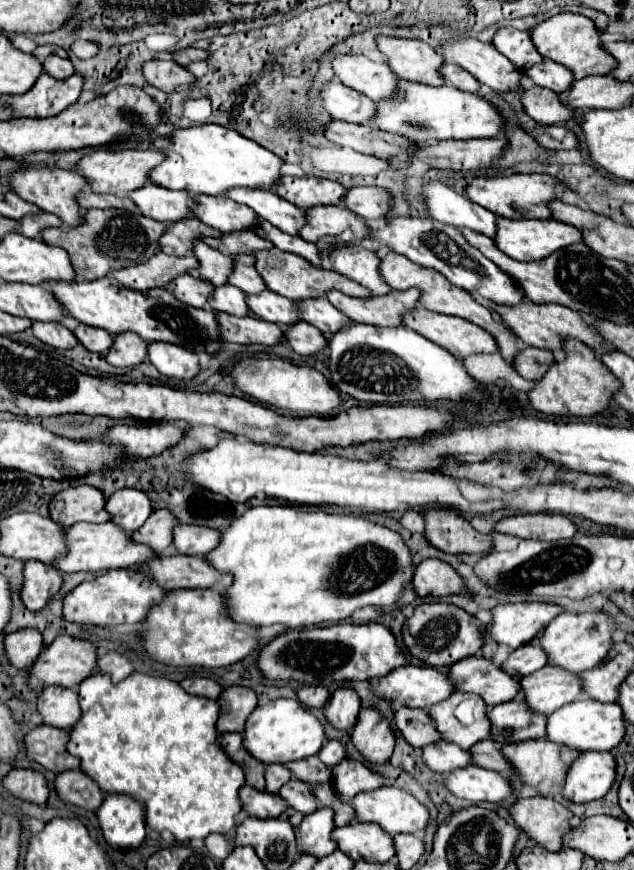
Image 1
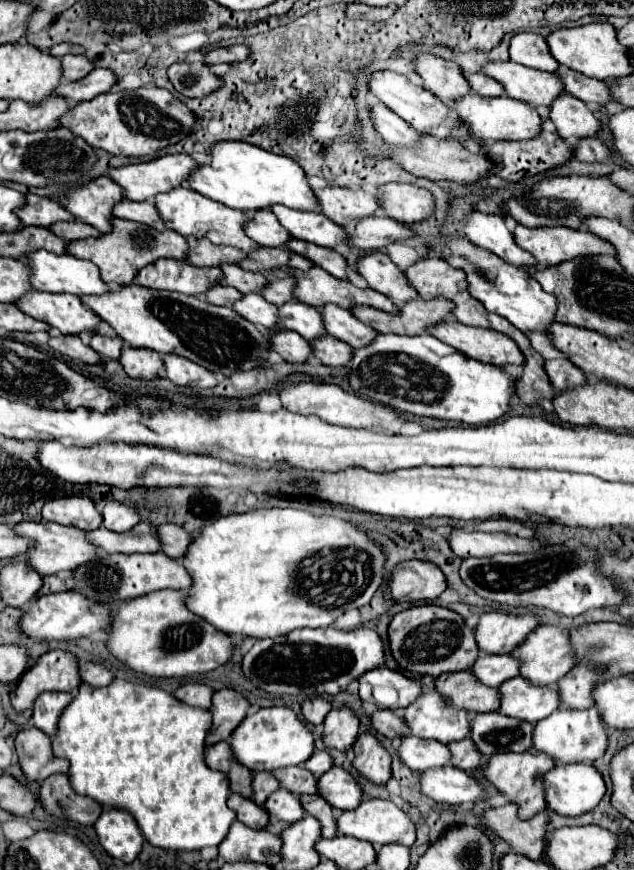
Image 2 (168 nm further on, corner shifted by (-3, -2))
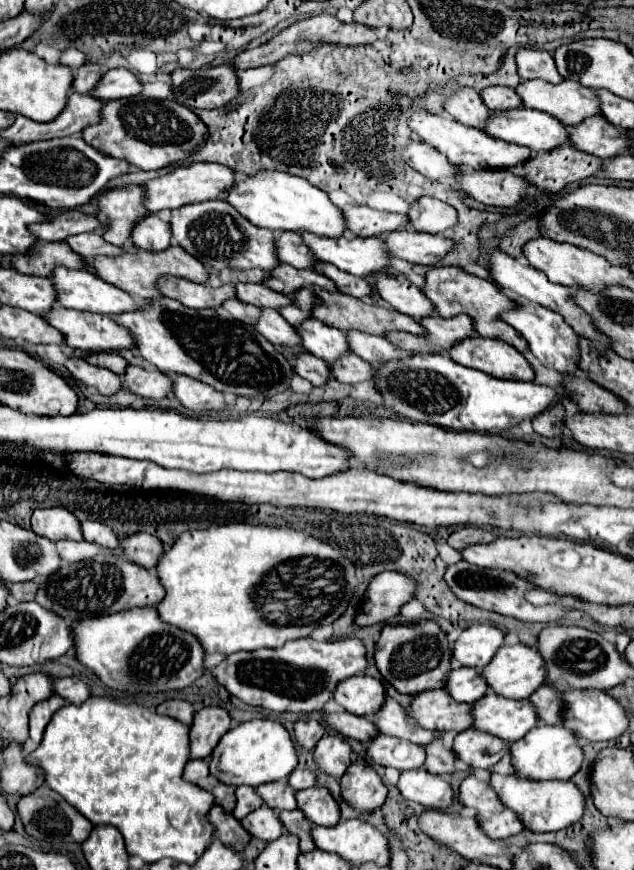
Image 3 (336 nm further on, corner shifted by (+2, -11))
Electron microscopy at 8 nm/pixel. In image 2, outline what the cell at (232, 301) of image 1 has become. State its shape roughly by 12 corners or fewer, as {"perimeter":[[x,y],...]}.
{"perimeter":[[244,294],[232,310],[252,324],[276,326],[276,306],[260,294]]}

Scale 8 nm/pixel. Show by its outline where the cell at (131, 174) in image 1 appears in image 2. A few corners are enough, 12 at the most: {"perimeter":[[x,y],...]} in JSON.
{"perimeter":[[188,154],[110,168],[124,198],[152,200],[182,186],[198,162]]}

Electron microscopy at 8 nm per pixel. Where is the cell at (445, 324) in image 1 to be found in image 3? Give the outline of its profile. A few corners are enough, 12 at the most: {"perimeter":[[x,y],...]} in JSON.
{"perimeter":[[459,341],[451,359],[497,379],[533,381],[529,361],[505,341]]}

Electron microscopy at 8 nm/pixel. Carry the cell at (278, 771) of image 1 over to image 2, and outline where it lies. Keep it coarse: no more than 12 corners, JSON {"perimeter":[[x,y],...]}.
{"perimeter":[[272,772],[254,774],[254,802],[266,798],[280,788]]}

